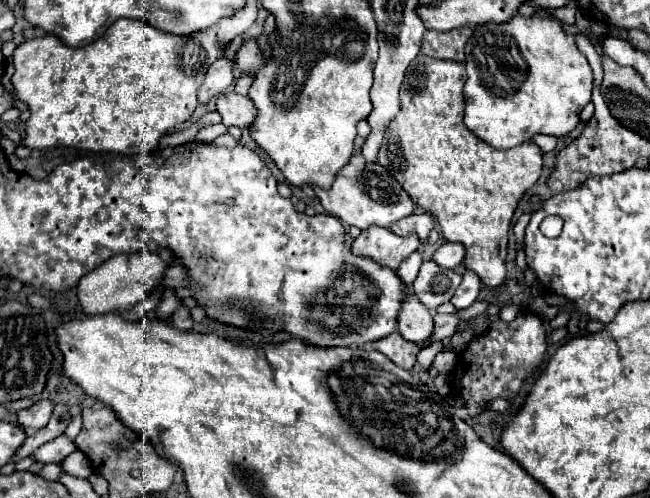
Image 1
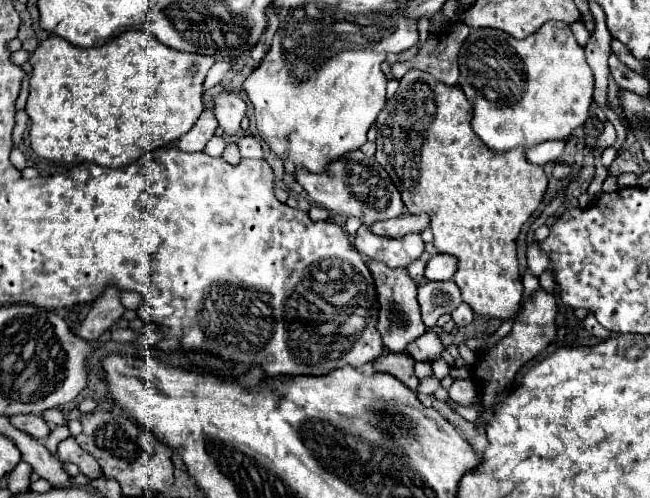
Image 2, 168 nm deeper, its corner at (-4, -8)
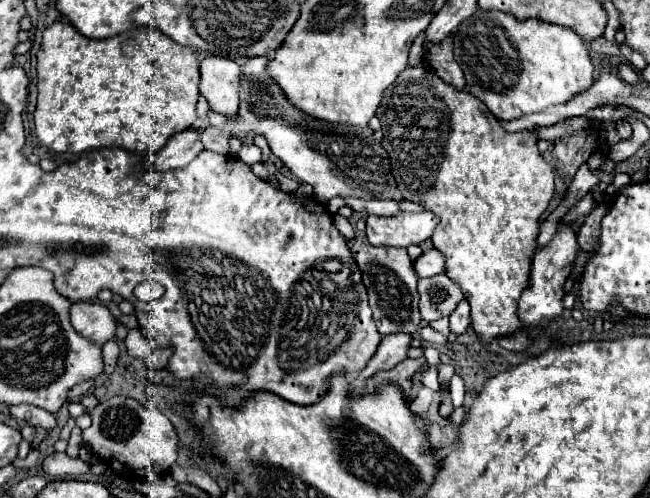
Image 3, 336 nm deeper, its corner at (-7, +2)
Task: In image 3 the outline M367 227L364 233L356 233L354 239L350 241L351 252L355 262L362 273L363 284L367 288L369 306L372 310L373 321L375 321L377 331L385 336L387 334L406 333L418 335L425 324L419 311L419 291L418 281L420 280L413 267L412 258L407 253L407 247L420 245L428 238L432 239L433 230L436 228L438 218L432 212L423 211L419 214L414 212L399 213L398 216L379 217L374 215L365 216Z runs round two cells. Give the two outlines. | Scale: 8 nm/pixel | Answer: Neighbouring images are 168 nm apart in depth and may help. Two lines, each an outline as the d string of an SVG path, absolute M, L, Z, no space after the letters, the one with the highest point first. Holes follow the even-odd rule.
M403 211L391 217L368 215L365 219L367 227L364 235L370 244L404 249L432 239L438 223L438 218L428 211L419 214Z
M356 233L350 241L351 252L362 273L363 284L367 288L369 306L377 331L387 334L406 333L418 335L425 324L419 311L418 281L412 258L407 249L374 246L367 241L364 233Z

